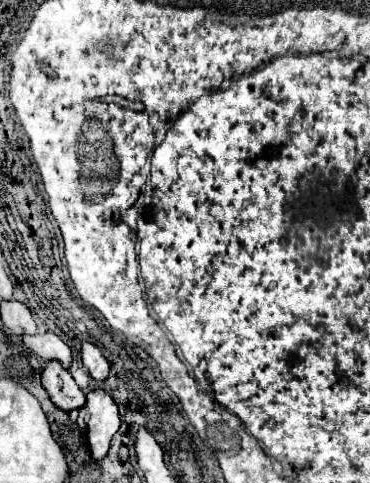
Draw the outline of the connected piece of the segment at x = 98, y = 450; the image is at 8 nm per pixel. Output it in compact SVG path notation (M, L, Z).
M92 390L80 410L86 414L86 440L94 460L102 460L110 448L110 440L120 428L116 402L104 390Z

